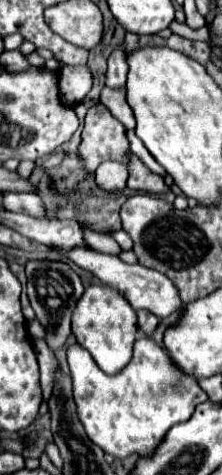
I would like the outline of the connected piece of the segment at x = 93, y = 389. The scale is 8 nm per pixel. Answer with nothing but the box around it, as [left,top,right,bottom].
[67,337,205,457]

